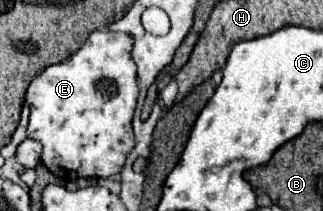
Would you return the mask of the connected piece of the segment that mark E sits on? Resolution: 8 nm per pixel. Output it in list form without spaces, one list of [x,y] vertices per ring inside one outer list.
[[[93,31],[85,45],[69,59],[49,65],[29,85],[25,101],[31,107],[31,119],[27,137],[37,139],[43,145],[41,163],[59,179],[79,177],[111,177],[121,171],[127,155],[131,153],[133,129],[131,119],[137,105],[137,67],[131,61],[131,37],[113,31]]]

